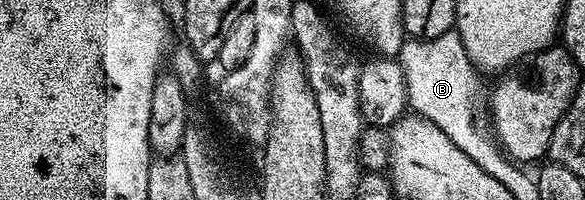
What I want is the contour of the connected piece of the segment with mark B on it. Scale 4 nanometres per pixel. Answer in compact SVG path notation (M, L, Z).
M449 32L427 39L417 54L412 46L415 45L405 45L402 51L404 80L408 83L411 109L438 124L438 128L442 128L442 132L446 132L446 136L450 136L450 140L454 140L454 144L458 144L458 148L462 148L462 152L478 164L478 168L484 170L484 158L492 158L492 166L506 166L505 159L492 146L487 146L468 123L468 85L472 82L474 67L459 37Z

